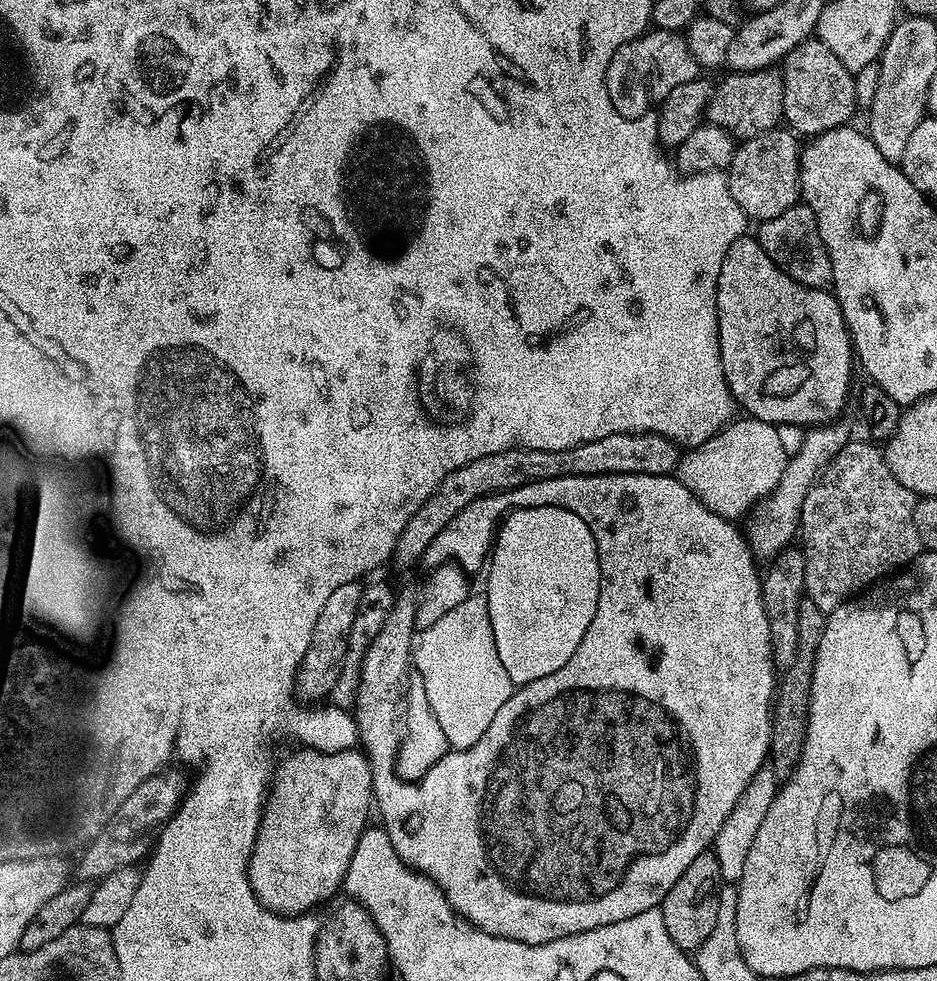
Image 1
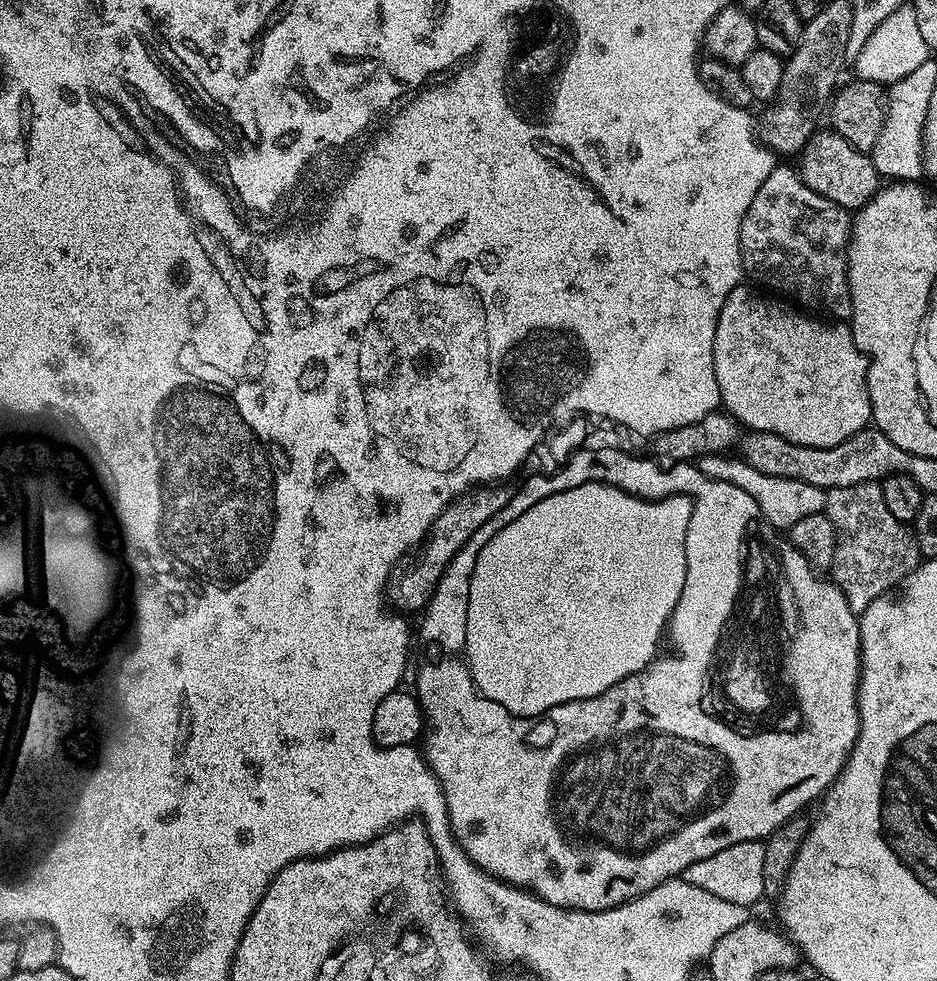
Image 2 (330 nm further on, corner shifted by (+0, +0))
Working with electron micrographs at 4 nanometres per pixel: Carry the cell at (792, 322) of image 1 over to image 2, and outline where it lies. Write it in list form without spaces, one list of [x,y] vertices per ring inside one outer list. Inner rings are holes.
[[[747,286],[730,290],[722,310],[716,313],[714,374],[718,382],[723,411],[740,421],[745,429],[754,432],[765,432],[766,434],[778,434],[778,438],[786,438],[786,442],[794,442],[798,446],[814,446],[815,448],[838,446],[838,442],[846,442],[846,438],[850,438],[862,429],[869,427],[872,418],[872,407],[870,406],[870,394],[868,393],[868,359],[862,354],[862,350],[858,350],[851,327],[844,322],[825,322],[823,319],[813,318],[811,315],[805,314],[779,299],[769,298],[759,291],[756,292],[751,292]]]

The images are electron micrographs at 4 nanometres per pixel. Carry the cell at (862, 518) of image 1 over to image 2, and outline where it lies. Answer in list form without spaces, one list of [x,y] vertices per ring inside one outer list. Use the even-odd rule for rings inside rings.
[[[875,480],[859,484],[858,486],[842,486],[841,488],[827,489],[828,501],[824,512],[834,522],[836,531],[836,549],[834,562],[830,569],[831,579],[840,587],[846,602],[850,602],[850,610],[857,614],[866,610],[874,598],[883,592],[891,592],[900,581],[905,580],[910,573],[921,563],[920,548],[916,545],[913,529],[909,525],[898,522],[890,510],[886,510],[886,502],[882,498],[880,484]]]

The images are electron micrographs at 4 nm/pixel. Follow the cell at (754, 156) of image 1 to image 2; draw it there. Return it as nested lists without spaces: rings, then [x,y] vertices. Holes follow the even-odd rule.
[[[817,131],[804,145],[798,159],[798,171],[806,186],[822,194],[822,198],[830,198],[830,202],[834,202],[840,208],[858,210],[863,204],[870,202],[870,198],[874,198],[874,194],[882,187],[882,178],[871,155],[850,146],[850,142],[846,142],[846,138],[842,138],[837,132]]]

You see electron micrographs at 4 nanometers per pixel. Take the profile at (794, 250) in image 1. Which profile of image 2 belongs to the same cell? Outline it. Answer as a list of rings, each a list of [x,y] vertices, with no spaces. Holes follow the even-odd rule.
[[[784,162],[777,163],[776,167],[770,170],[766,182],[758,186],[758,194],[754,194],[754,202],[750,202],[750,210],[746,210],[746,218],[742,218],[740,257],[744,276],[747,279],[757,280],[761,284],[759,285],[761,289],[769,288],[764,290],[777,297],[787,298],[793,305],[817,317],[831,318],[836,322],[851,321],[848,242],[852,238],[852,222],[853,217],[849,209],[840,208],[834,202],[830,202],[830,198],[822,198],[822,194],[810,190],[810,186],[806,186],[806,182],[793,165],[791,168]]]

